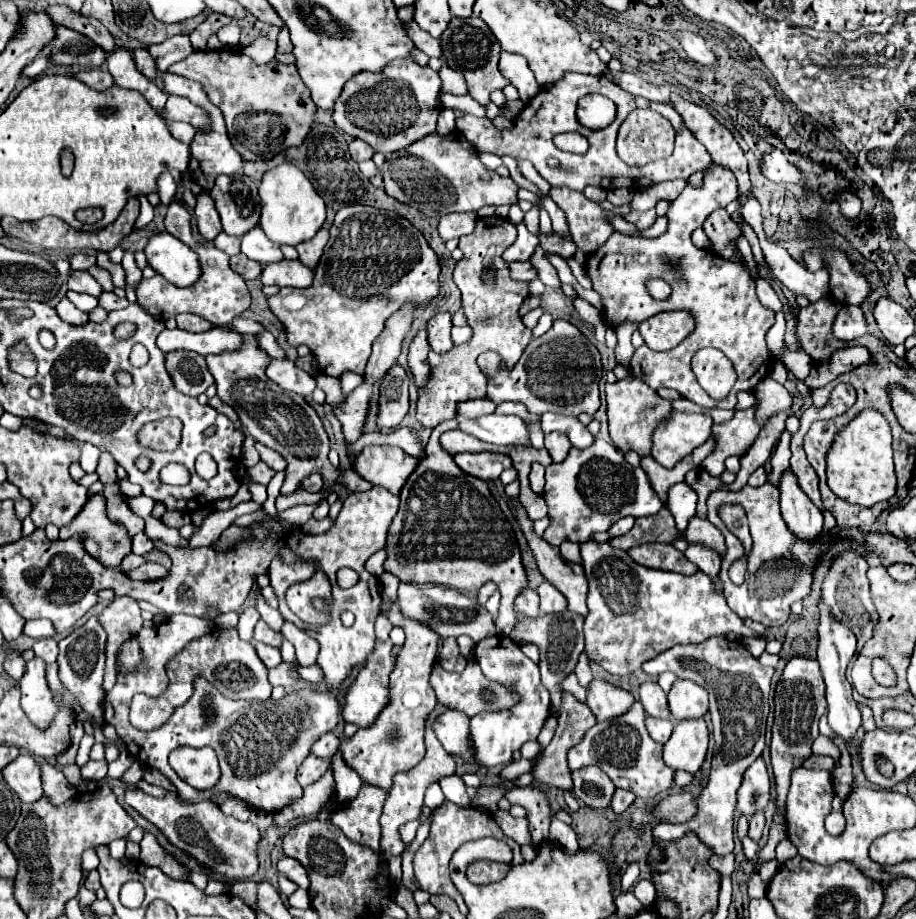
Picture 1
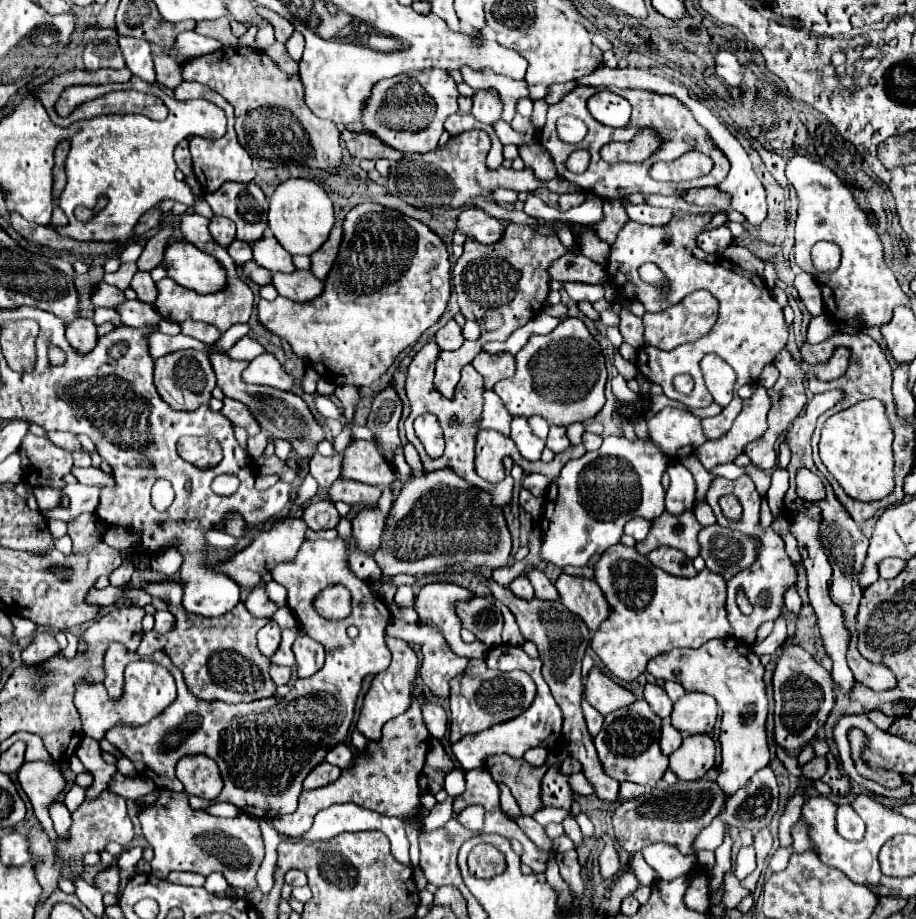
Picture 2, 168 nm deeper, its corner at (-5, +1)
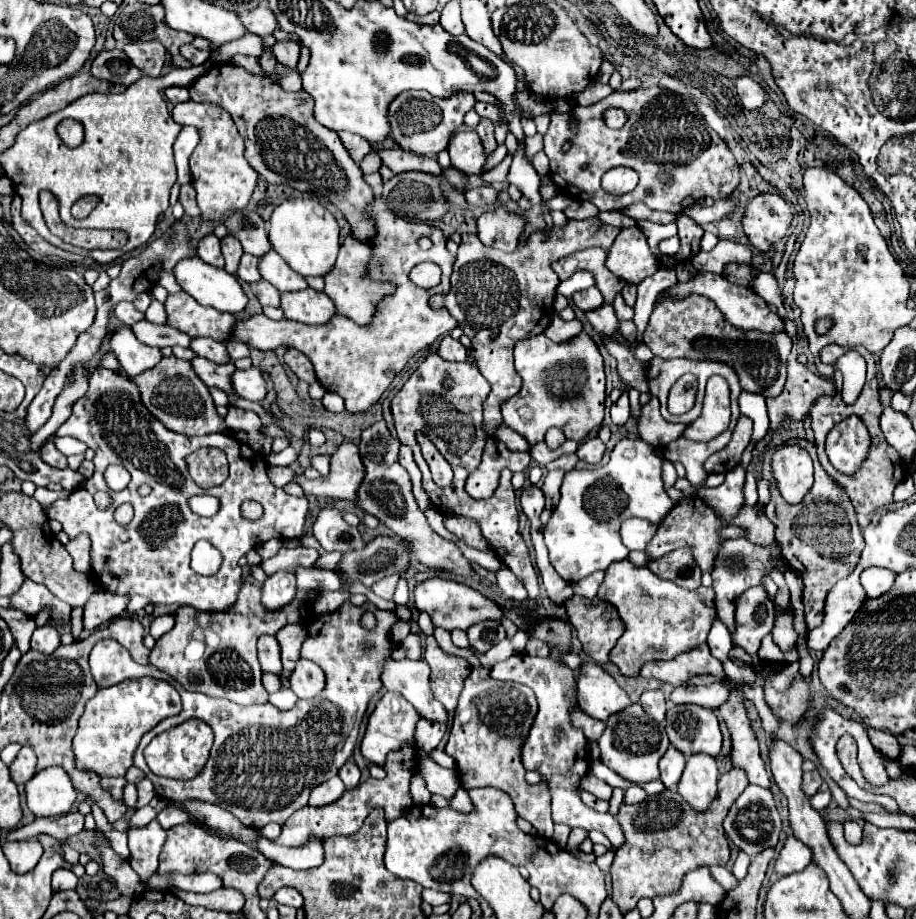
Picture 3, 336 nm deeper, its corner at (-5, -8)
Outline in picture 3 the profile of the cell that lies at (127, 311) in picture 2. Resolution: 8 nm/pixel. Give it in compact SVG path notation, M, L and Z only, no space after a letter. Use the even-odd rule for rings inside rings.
M141 321L135 323L133 327L135 337L145 343L145 345L153 345L153 347L173 347L173 345L181 345L181 347L189 347L189 335L169 327L169 325L153 325L149 321Z

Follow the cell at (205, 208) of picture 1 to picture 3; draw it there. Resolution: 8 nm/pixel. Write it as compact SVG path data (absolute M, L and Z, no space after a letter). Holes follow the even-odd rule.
M225 237L221 239L221 249L223 249L223 255L225 255L225 271L235 275L237 267L239 267L239 259L243 255L243 249L241 249L241 243L235 239L235 237Z

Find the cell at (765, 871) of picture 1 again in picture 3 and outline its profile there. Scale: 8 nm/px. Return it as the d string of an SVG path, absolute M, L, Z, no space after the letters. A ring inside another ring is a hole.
M787 835L787 841L779 853L779 859L775 861L775 871L781 875L791 875L795 871L805 869L813 861L813 851L801 843L795 835Z

